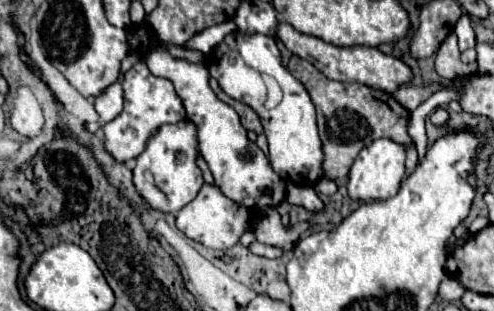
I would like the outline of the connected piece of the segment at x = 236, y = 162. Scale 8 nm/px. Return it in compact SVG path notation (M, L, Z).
M154 45L146 53L144 59L146 59L148 69L154 75L166 77L174 83L176 93L184 101L188 119L192 123L196 123L196 127L198 127L200 153L202 153L204 161L208 163L208 169L212 171L214 181L220 187L220 191L228 199L232 199L248 209L280 205L282 199L286 197L284 195L286 193L284 179L274 173L274 169L268 163L268 157L256 147L256 143L252 143L248 139L246 129L242 127L236 111L228 103L220 101L214 95L214 91L210 89L210 83L208 83L206 65L204 63L188 63L186 59L176 59L162 45Z

